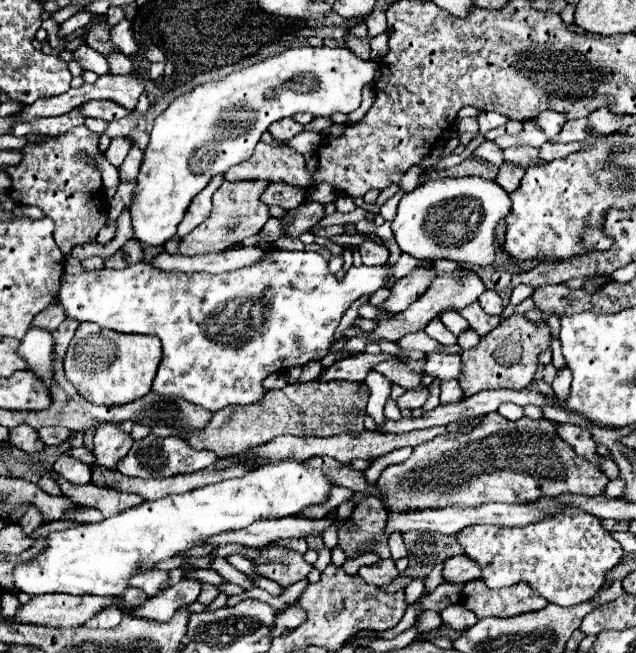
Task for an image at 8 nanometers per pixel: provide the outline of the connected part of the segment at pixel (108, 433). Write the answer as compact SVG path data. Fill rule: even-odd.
M102 425L102 427L96 431L96 435L94 435L94 451L92 451L92 453L94 453L96 461L92 463L92 467L104 467L104 469L112 469L112 471L114 471L116 465L118 465L118 461L128 455L132 443L134 443L134 441L130 439L130 435L128 435L128 433L122 433L120 427L116 427L116 425Z

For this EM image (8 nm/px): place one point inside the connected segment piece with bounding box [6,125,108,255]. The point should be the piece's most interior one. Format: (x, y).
(53, 176)

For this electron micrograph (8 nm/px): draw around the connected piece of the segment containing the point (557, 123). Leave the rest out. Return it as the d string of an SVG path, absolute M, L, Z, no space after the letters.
M546 110L542 115L536 115L536 119L534 119L534 123L546 133L548 139L552 139L552 137L558 135L562 129L562 119L556 116L565 115L556 111Z

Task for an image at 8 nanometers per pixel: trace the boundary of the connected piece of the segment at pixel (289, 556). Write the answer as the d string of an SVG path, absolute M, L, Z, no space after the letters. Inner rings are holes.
M264 545L258 549L260 555L254 559L254 571L266 579L276 581L282 587L288 587L300 579L306 579L312 567L304 557L288 547ZM266 557L266 563L264 563Z

